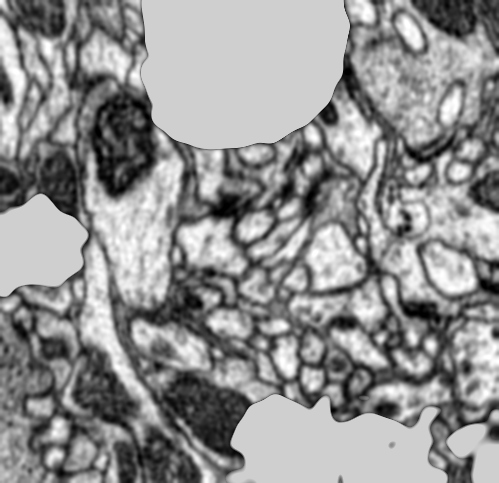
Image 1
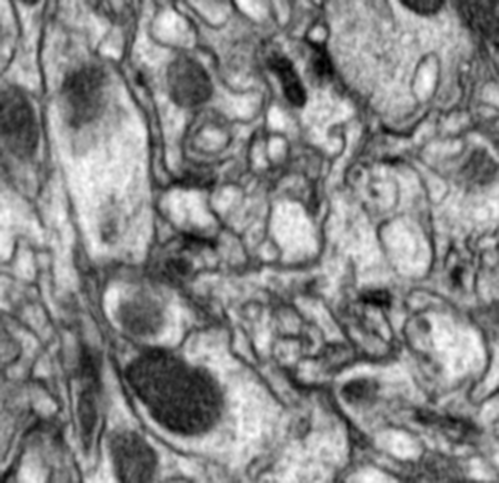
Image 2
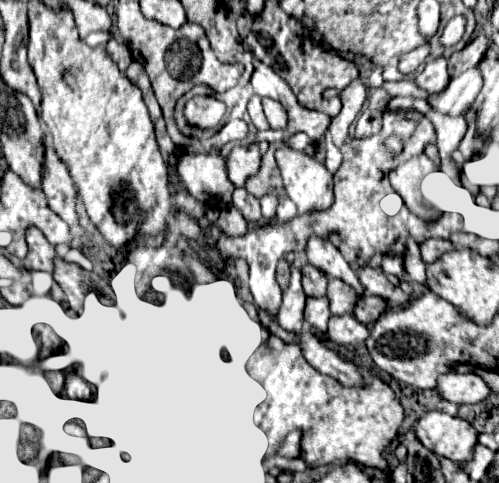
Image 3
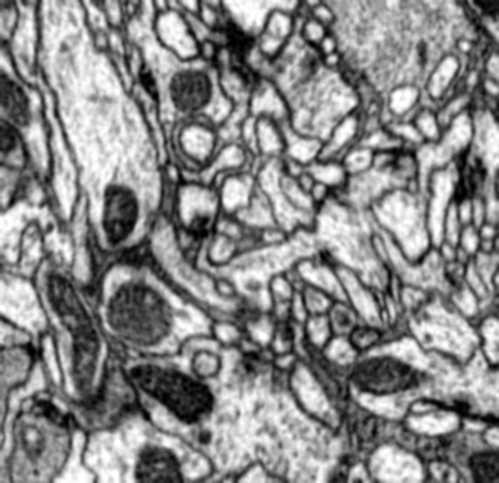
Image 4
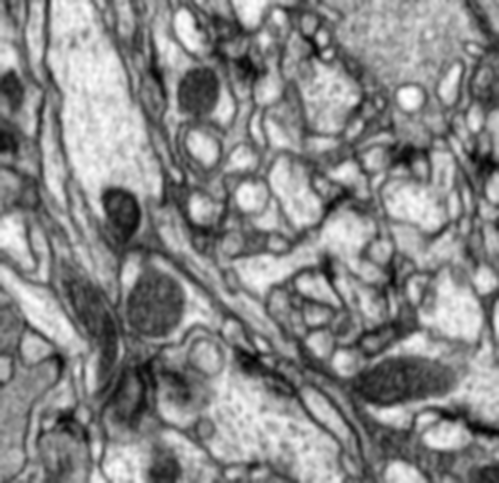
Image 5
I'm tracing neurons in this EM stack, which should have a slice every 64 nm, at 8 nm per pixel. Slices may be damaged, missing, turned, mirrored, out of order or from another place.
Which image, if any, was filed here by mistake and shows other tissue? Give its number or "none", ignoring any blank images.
none

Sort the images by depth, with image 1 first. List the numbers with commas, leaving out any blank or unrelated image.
1, 2, 3, 4, 5

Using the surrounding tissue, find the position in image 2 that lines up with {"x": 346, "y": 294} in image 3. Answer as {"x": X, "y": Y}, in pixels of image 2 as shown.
{"x": 326, "y": 336}

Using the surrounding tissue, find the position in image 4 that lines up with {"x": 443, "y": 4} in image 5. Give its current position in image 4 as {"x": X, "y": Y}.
{"x": 440, "y": 1}

